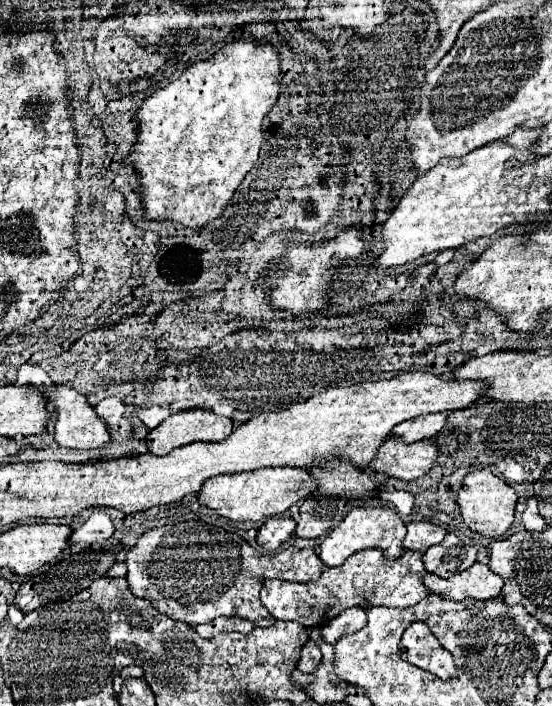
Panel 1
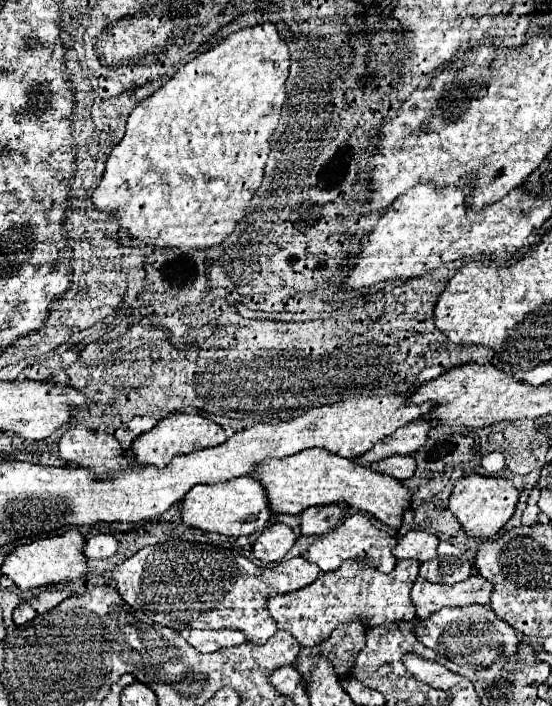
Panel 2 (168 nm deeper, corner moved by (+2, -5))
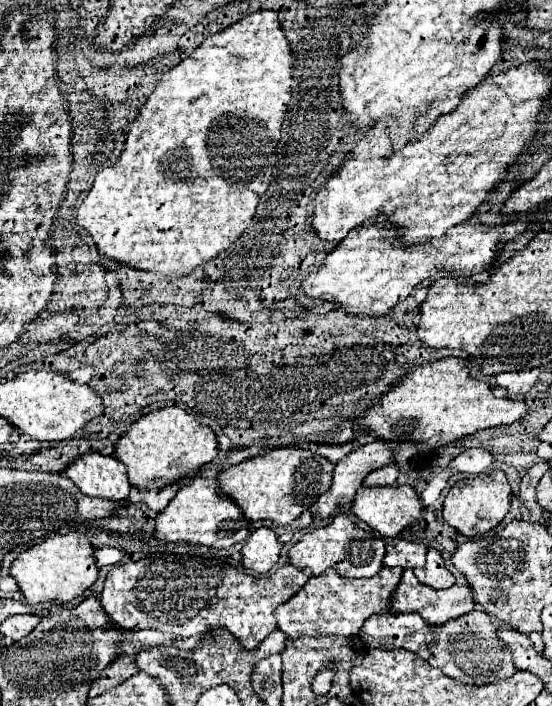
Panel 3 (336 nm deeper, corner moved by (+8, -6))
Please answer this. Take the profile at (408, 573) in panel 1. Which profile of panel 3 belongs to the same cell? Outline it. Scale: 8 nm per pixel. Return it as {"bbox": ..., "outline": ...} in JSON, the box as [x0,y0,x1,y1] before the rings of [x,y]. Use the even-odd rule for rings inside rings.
{"bbox":[276,566,402,638],"outline":[[[384,566],[380,574],[368,580],[350,580],[334,574],[334,570],[324,572],[322,576],[312,576],[306,586],[288,602],[276,608],[278,628],[288,638],[300,636],[320,636],[320,634],[338,634],[338,636],[352,636],[358,634],[366,618],[372,614],[386,614],[390,606],[390,596],[394,594],[400,578],[402,568],[388,568]]]}

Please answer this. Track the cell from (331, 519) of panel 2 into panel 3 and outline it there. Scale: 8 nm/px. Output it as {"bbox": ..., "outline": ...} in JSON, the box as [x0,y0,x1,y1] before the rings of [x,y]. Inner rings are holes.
{"bbox":[310,442,394,520],"outline":[[[372,442],[372,444],[366,444],[362,448],[358,448],[356,452],[344,456],[336,466],[334,466],[334,476],[332,476],[332,486],[328,488],[326,494],[322,494],[316,504],[310,508],[312,514],[314,514],[314,520],[328,520],[330,516],[334,516],[334,512],[344,506],[346,502],[352,502],[354,500],[354,494],[358,490],[358,486],[362,486],[366,474],[370,474],[372,470],[378,470],[382,466],[388,466],[392,462],[392,448],[394,444],[392,442]]]}

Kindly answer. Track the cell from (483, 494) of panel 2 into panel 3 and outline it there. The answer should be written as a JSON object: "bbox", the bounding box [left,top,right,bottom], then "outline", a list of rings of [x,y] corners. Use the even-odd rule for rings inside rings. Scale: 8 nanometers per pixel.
{"bbox":[442,470,512,538],"outline":[[[490,470],[482,476],[456,482],[444,500],[442,516],[460,534],[472,538],[476,534],[484,534],[494,526],[498,526],[506,516],[506,512],[510,510],[510,500],[512,500],[512,490],[506,480],[506,474],[502,470]]]}

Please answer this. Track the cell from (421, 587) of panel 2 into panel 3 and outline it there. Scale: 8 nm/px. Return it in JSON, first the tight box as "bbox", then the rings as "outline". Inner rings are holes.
{"bbox":[390,570,474,626],"outline":[[[404,570],[400,584],[396,586],[394,598],[390,598],[390,614],[396,612],[416,612],[420,614],[428,624],[432,626],[440,626],[448,620],[454,620],[466,612],[474,610],[474,598],[472,598],[472,590],[468,586],[450,586],[446,590],[436,590],[436,588],[428,588],[424,584],[420,584],[414,578],[412,570]]]}

